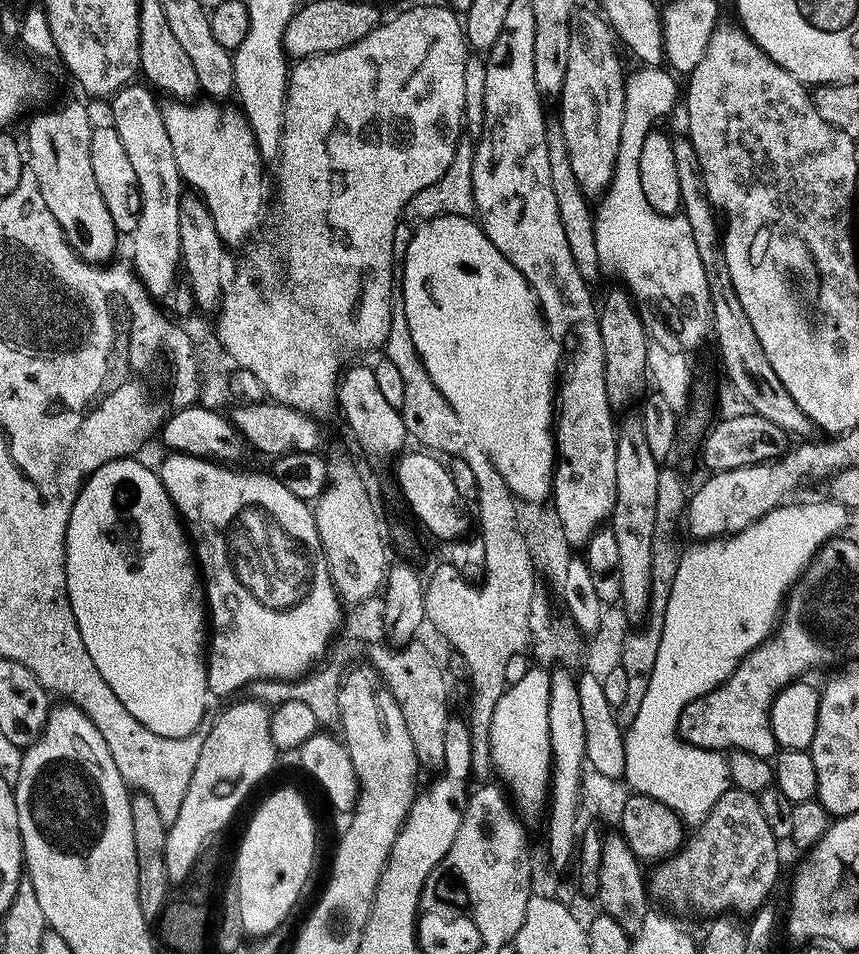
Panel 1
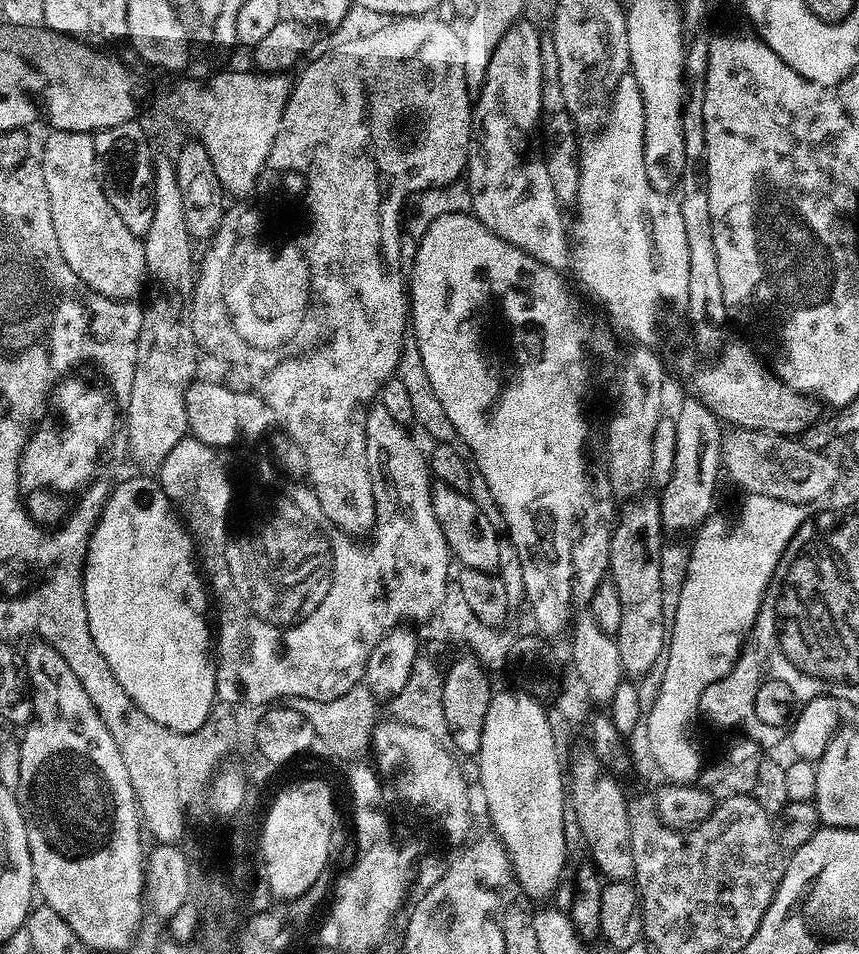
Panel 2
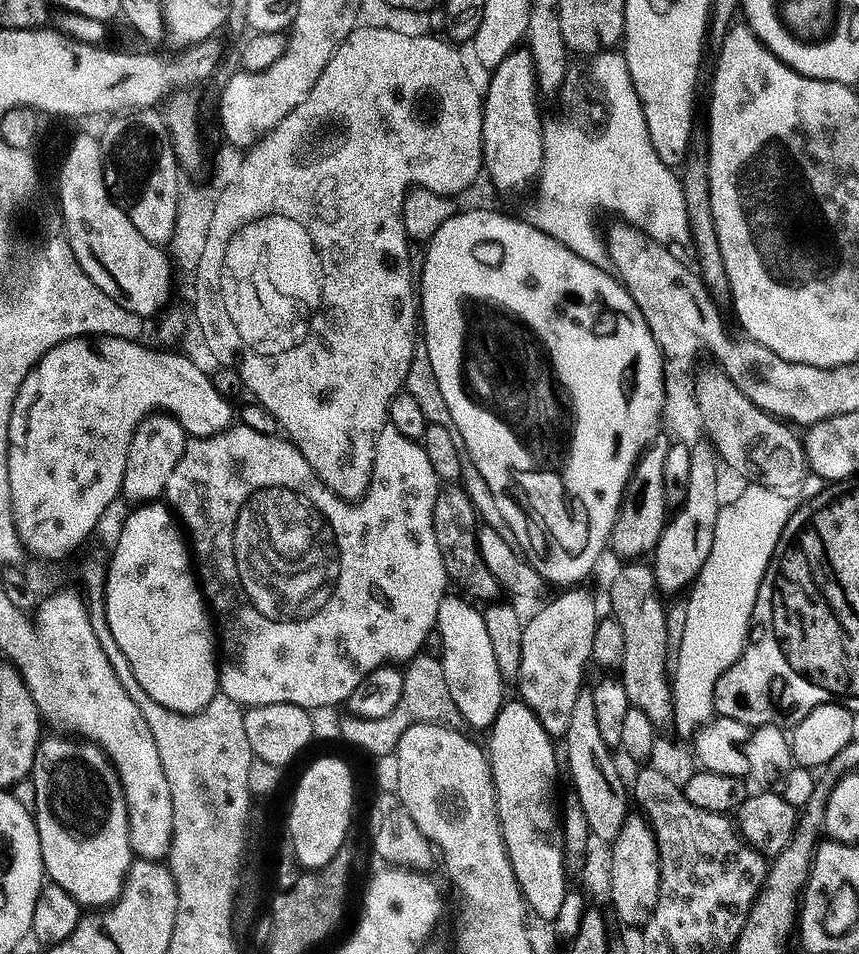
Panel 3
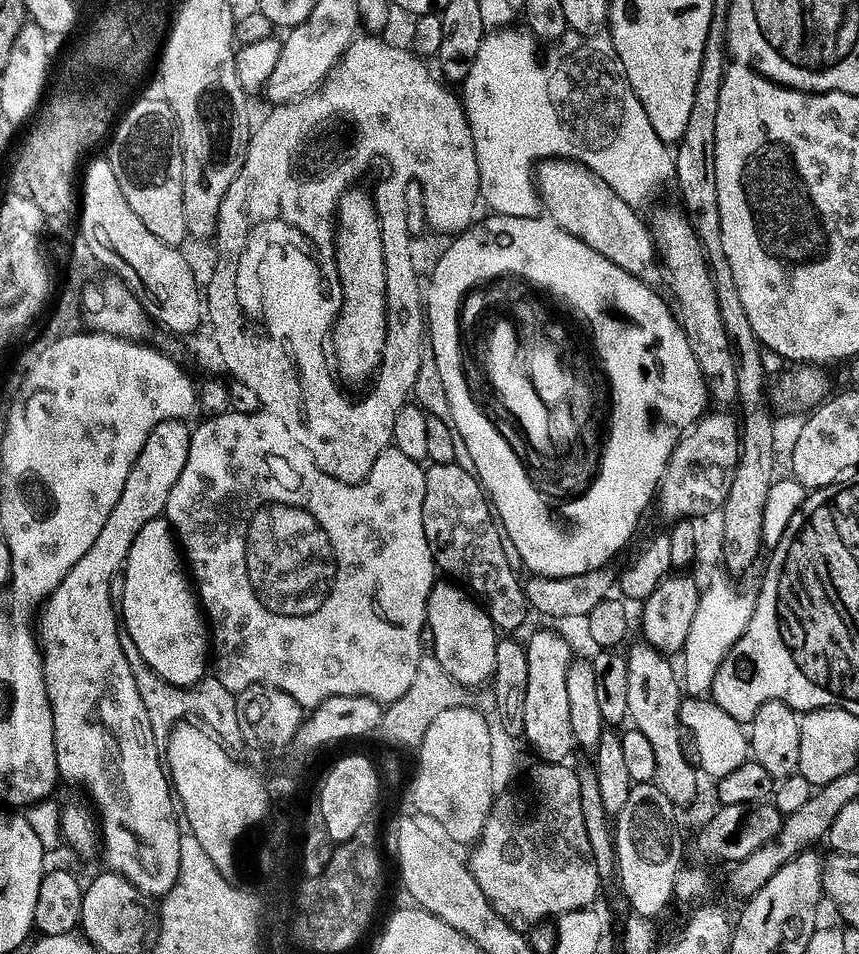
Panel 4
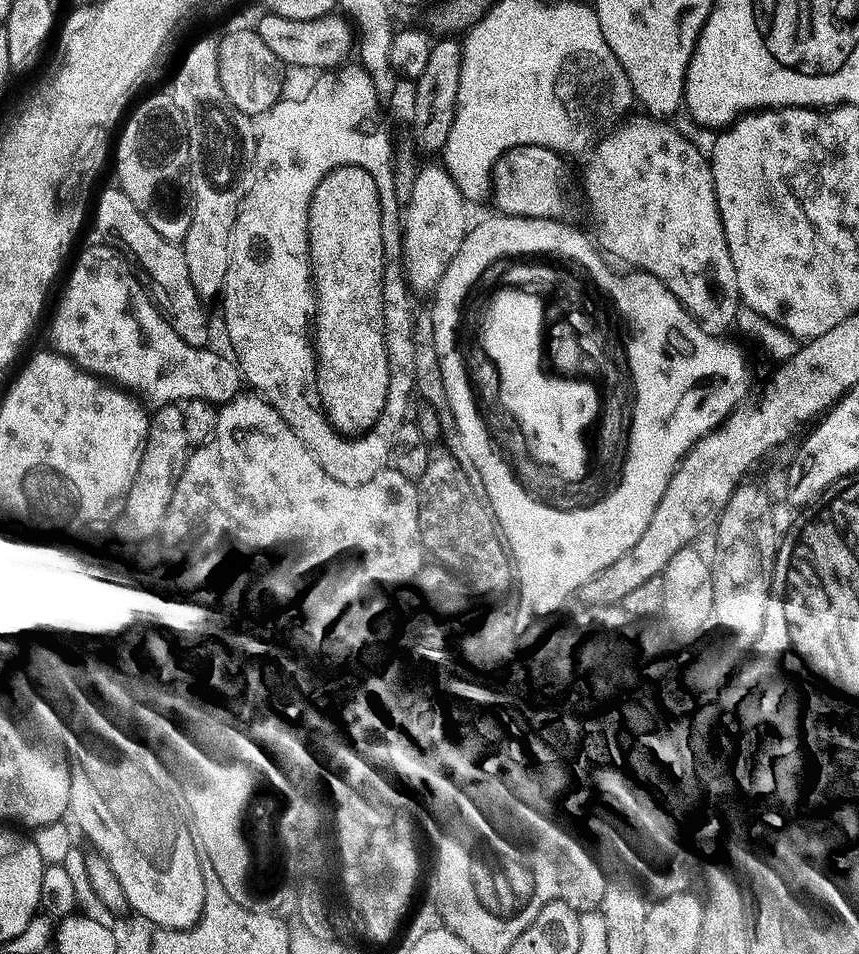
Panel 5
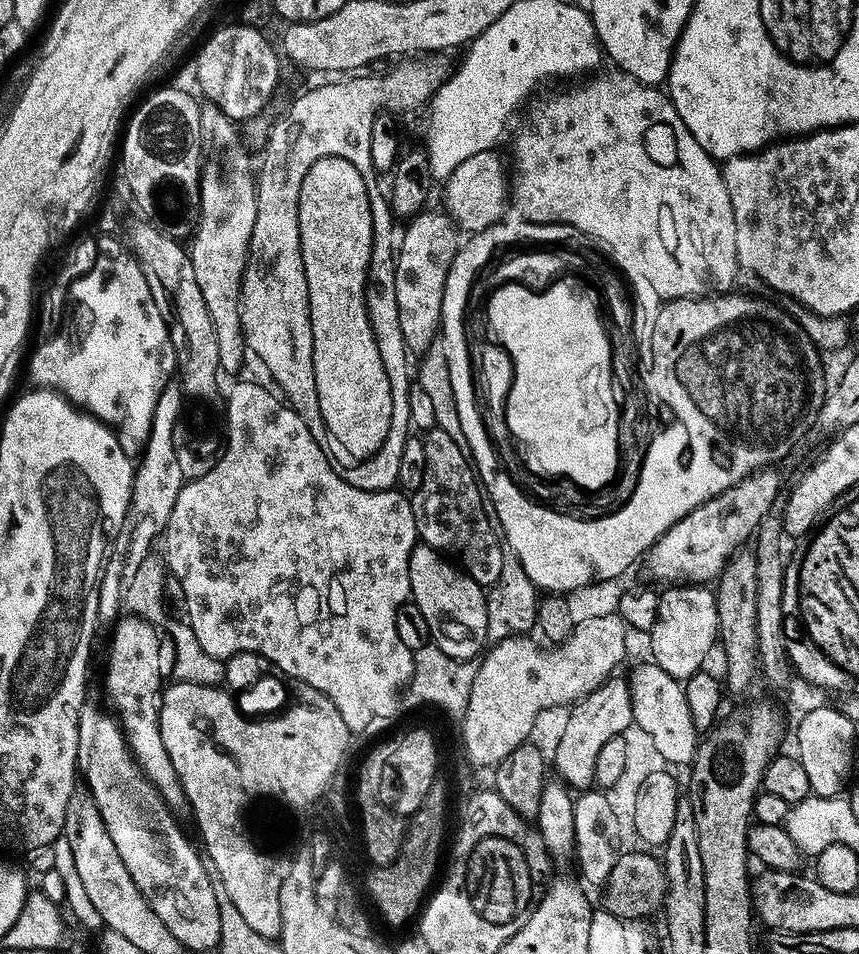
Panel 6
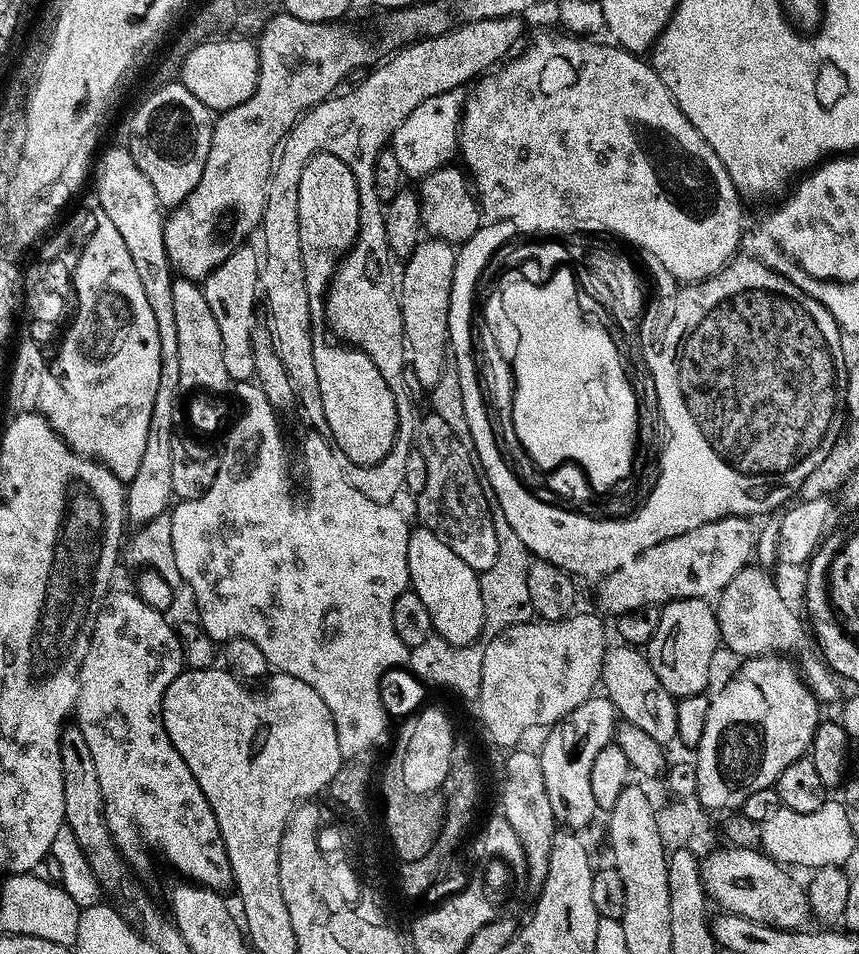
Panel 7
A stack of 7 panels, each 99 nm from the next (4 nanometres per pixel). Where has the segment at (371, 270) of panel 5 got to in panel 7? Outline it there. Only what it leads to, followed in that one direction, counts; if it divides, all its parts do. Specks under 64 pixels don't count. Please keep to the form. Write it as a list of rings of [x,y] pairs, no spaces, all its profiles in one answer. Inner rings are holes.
[[[322,152],[319,156],[313,156],[306,170],[302,170],[302,186],[298,188],[298,226],[306,294],[312,315],[312,345],[322,420],[328,423],[332,431],[331,443],[347,463],[349,460],[356,464],[357,469],[373,468],[382,463],[396,445],[400,425],[396,395],[365,352],[340,342],[331,344],[326,338],[330,332],[329,325],[325,323],[328,289],[340,265],[360,238],[358,182],[342,158]]]

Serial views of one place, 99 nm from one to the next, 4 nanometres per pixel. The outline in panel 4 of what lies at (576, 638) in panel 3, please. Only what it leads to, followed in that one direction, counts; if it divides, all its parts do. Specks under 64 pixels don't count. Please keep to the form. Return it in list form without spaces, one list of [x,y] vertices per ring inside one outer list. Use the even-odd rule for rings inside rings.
[[[536,632],[526,641],[529,660],[529,685],[526,693],[526,720],[523,739],[537,752],[539,759],[546,764],[569,763],[572,748],[577,747],[574,729],[570,718],[570,701],[567,690],[568,672],[574,667],[572,661],[572,648],[556,632]]]

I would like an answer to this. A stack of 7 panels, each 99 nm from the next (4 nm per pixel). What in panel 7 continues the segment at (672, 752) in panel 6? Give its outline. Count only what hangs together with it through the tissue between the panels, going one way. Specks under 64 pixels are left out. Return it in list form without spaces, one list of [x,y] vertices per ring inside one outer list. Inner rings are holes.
[[[624,644],[619,647],[611,647],[605,656],[602,686],[607,690],[607,699],[627,723],[638,726],[660,744],[675,743],[678,738],[677,699],[659,681],[652,664],[641,651]]]

